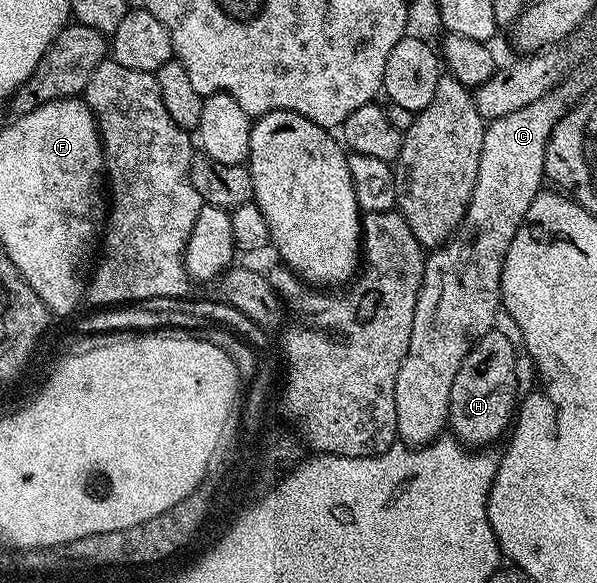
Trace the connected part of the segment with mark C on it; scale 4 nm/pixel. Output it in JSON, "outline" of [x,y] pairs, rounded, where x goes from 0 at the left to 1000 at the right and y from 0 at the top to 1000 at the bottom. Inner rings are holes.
{"outline":[[[940,146],[930,156],[923,156],[915,166],[908,166],[901,173],[894,173],[891,180],[881,180],[874,187],[868,187],[868,194],[848,194],[848,201],[834,201],[822,206],[816,213],[811,228],[811,266],[804,273],[804,288],[801,290],[801,310],[794,317],[794,331],[787,338],[787,352],[784,364],[779,365],[777,376],[771,383],[771,391],[757,398],[757,408],[744,419],[742,424],[732,424],[710,446],[710,473],[707,475],[707,489],[700,503],[700,523],[693,530],[693,564],[687,564],[687,599],[680,605],[680,612],[673,619],[673,626],[667,633],[667,654],[660,660],[660,702],[663,703],[663,743],[665,748],[682,765],[693,768],[707,768],[725,760],[729,753],[739,751],[740,741],[750,732],[750,696],[754,695],[754,667],[760,660],[760,647],[767,647],[767,633],[774,626],[774,619],[781,619],[786,602],[791,600],[794,590],[807,580],[816,568],[826,566],[832,559],[831,539],[839,539],[841,521],[838,516],[838,484],[841,482],[841,455],[848,434],[854,427],[854,413],[861,413],[861,400],[868,400],[868,393],[878,383],[881,372],[881,358],[888,358],[888,352],[894,345],[894,338],[905,333],[913,319],[915,309],[911,304],[911,264],[918,259],[918,238],[925,233],[928,214],[951,190],[951,185],[960,182],[961,170],[956,170],[958,156],[951,146]]]}

